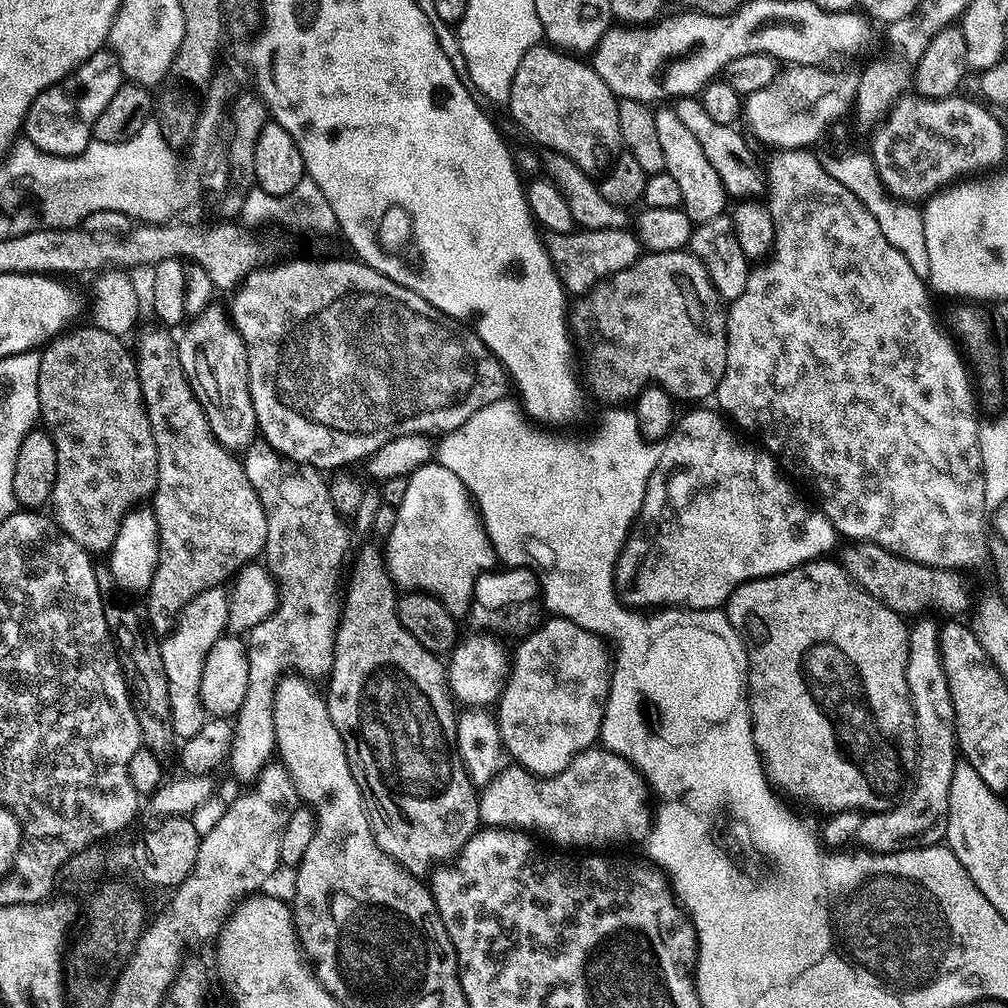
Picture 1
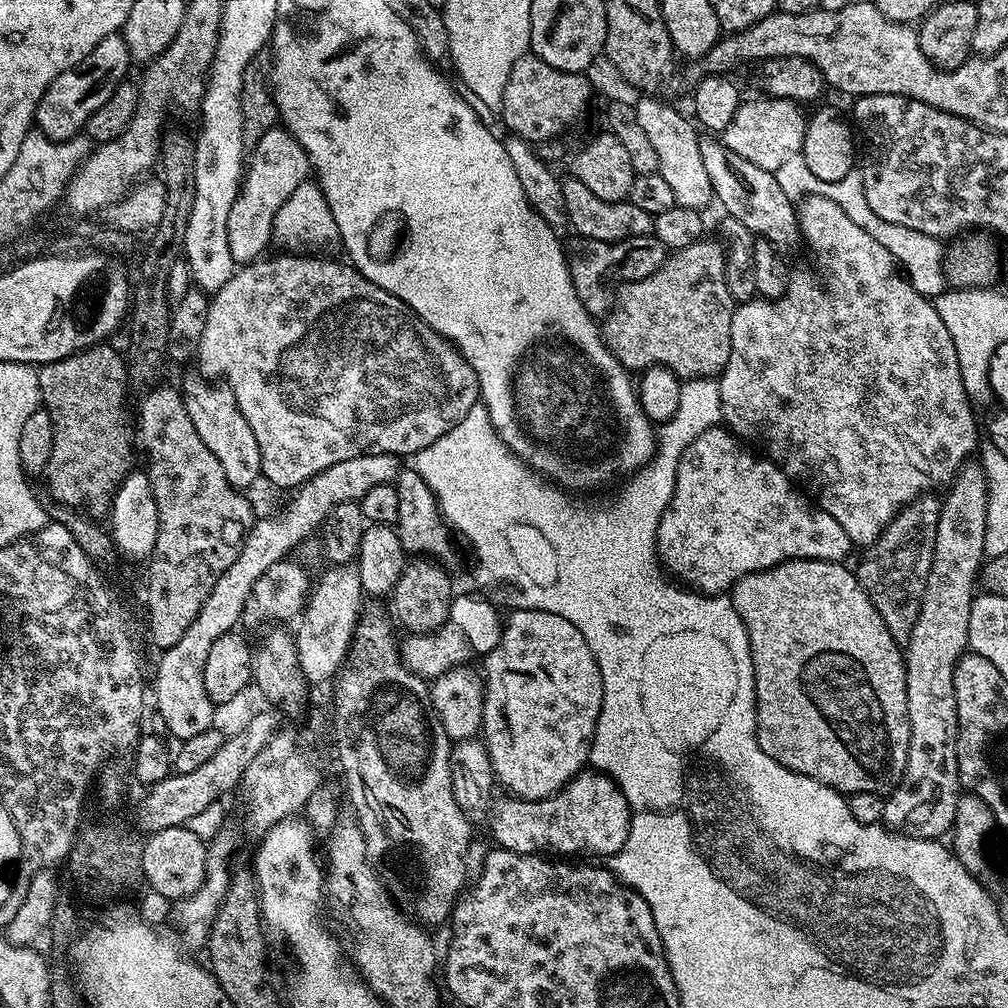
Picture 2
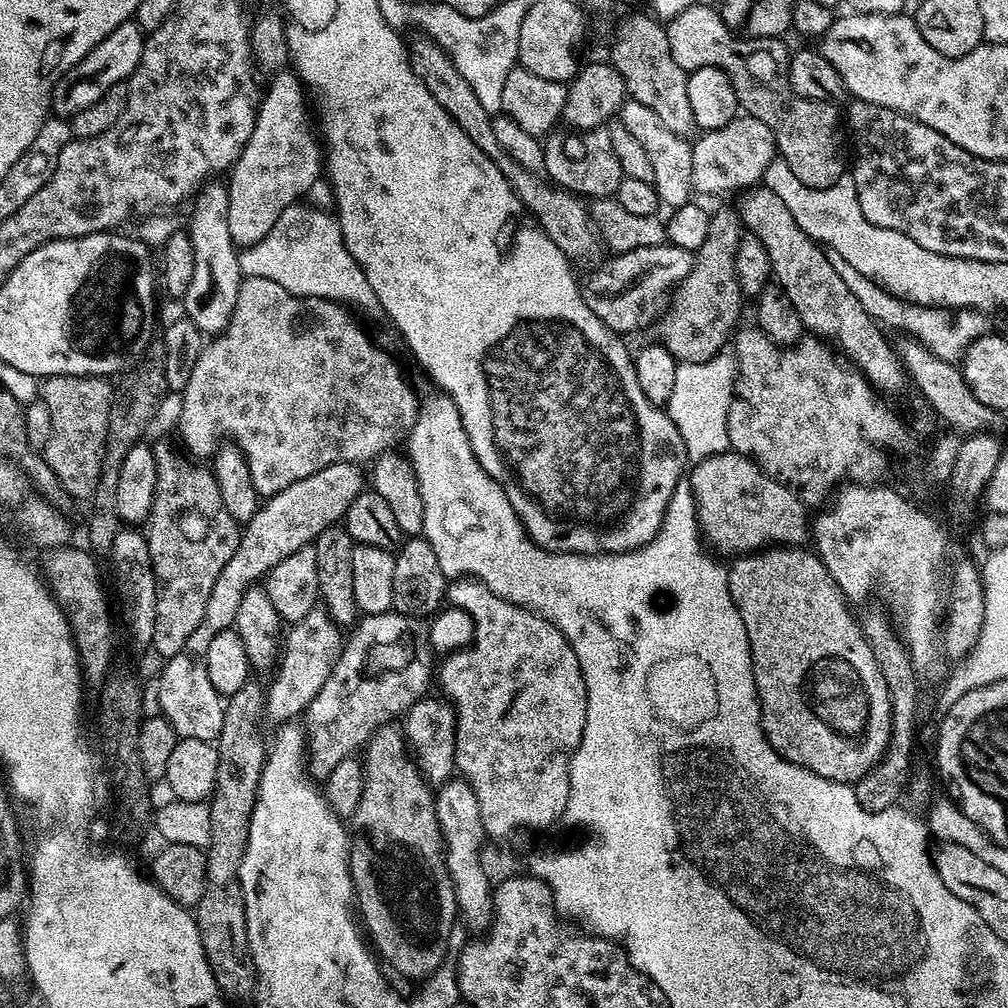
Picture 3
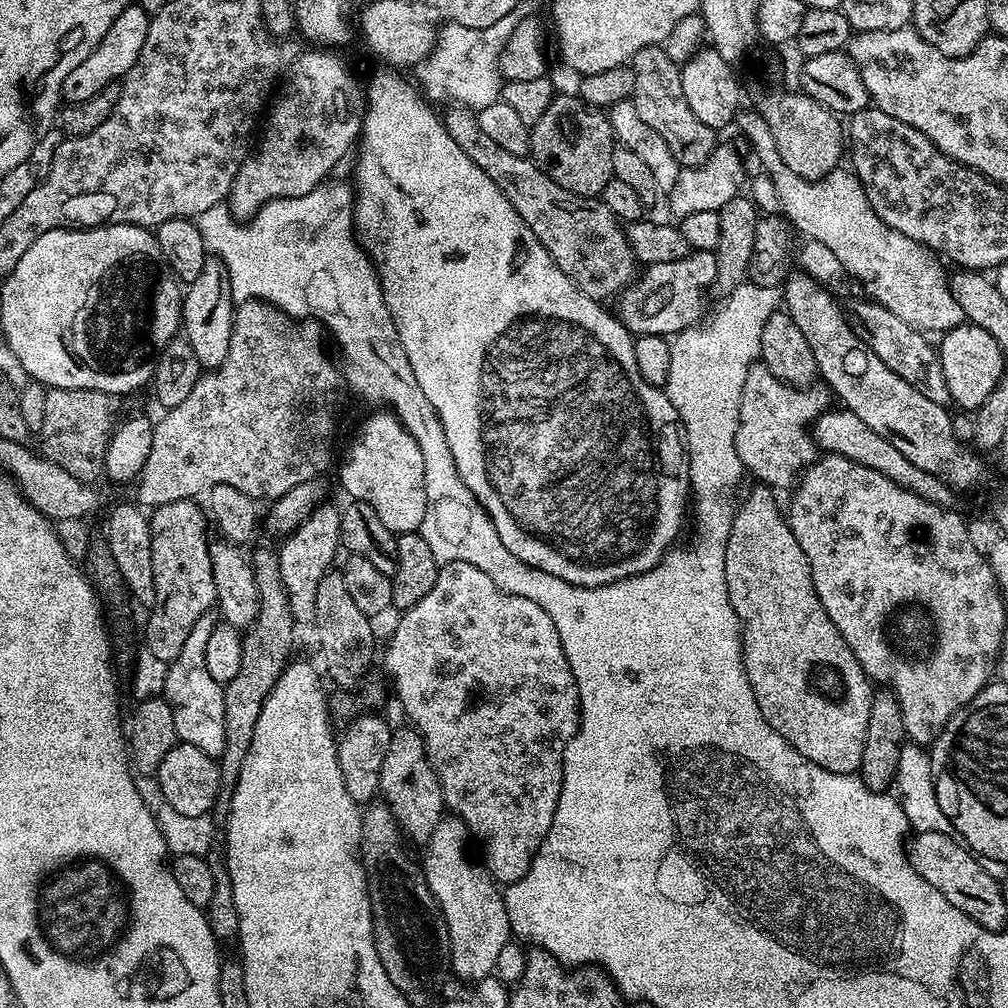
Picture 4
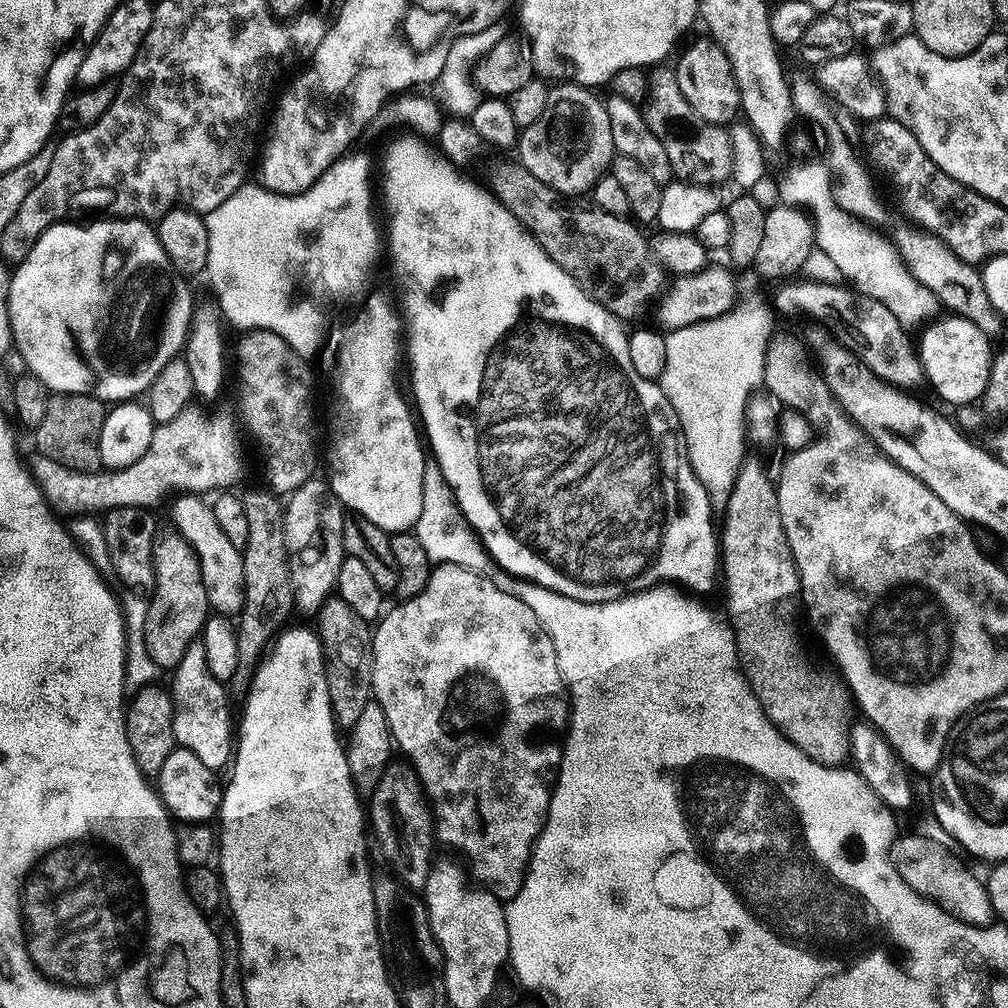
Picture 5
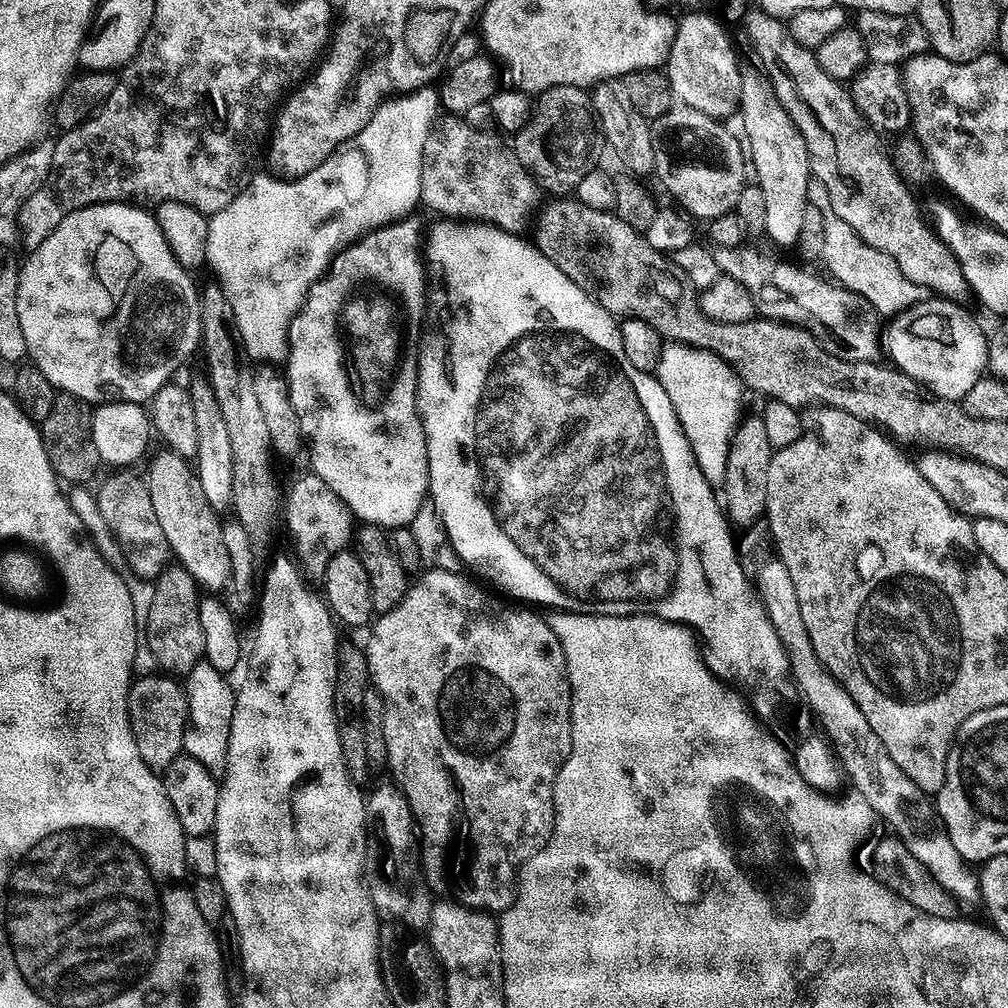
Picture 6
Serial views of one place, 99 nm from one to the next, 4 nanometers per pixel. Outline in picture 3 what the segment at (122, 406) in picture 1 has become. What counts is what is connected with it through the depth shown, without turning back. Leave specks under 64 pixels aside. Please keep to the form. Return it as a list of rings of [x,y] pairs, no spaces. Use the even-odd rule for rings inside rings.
[[[49,376],[39,389],[39,399],[44,401],[46,410],[50,410],[50,442],[46,442],[42,451],[50,470],[58,474],[58,482],[62,482],[62,486],[66,486],[66,490],[74,498],[90,498],[98,486],[108,437],[112,390],[113,385],[102,376]]]

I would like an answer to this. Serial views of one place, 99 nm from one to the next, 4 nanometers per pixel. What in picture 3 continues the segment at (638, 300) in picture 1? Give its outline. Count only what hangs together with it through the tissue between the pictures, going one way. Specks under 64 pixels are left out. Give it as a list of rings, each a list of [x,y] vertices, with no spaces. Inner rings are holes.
[[[735,207],[720,208],[711,213],[710,234],[706,242],[702,242],[699,252],[695,253],[690,274],[676,285],[668,313],[665,316],[663,313],[654,324],[655,339],[666,345],[676,361],[685,364],[706,362],[721,355],[725,351],[724,343],[733,339],[741,323],[742,293],[734,270],[734,254],[738,254],[741,235],[740,214]]]

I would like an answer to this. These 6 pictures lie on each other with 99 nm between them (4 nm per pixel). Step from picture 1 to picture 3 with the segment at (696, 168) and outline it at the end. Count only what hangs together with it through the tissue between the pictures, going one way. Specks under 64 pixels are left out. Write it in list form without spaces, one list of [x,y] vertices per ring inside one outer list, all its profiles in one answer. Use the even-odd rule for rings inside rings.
[[[631,98],[625,100],[624,105],[620,107],[618,118],[630,130],[630,134],[634,134],[634,138],[642,142],[642,147],[646,149],[646,155],[649,156],[654,169],[652,185],[656,187],[661,205],[673,209],[689,203],[694,196],[692,144],[685,137],[674,134],[674,130],[666,130],[666,126],[662,126],[661,120],[658,119],[658,114],[654,114],[654,110],[642,106],[642,102],[637,100]]]

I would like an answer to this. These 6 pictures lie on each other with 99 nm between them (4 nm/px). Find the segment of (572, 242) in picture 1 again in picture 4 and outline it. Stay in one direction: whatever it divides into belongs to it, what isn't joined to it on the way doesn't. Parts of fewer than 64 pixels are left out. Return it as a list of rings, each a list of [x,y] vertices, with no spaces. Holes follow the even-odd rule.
[[[689,251],[678,262],[649,264],[620,293],[618,318],[632,333],[638,336],[675,337],[687,328],[699,325],[704,312],[704,299],[716,283],[716,253]],[[644,272],[644,273],[643,273]],[[652,296],[656,301],[652,304]],[[701,315],[701,316],[700,316]]]

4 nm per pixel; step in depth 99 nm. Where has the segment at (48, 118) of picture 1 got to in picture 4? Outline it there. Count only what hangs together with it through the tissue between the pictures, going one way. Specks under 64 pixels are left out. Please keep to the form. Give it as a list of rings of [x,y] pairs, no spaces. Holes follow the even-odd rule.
[[[134,2],[126,6],[126,10],[122,10],[122,14],[114,18],[114,22],[110,22],[110,30],[106,30],[106,38],[102,38],[96,49],[86,58],[82,58],[82,62],[78,62],[78,66],[74,66],[70,74],[66,74],[66,82],[62,82],[60,91],[61,97],[69,104],[86,102],[86,98],[94,98],[94,94],[98,94],[102,86],[123,81],[124,75],[132,69],[134,62],[138,62],[138,54],[142,54],[149,19],[150,13],[142,10],[140,3]]]

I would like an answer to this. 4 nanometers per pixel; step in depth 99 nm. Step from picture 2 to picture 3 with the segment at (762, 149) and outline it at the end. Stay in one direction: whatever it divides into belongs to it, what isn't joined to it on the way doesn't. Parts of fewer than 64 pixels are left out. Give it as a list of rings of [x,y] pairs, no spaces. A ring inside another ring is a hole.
[[[747,114],[737,115],[736,119],[726,126],[695,137],[692,144],[693,189],[697,193],[705,192],[708,196],[720,196],[723,192],[739,193],[759,185],[764,179],[766,166],[776,155],[776,140],[772,131],[762,122],[758,122],[758,118]]]

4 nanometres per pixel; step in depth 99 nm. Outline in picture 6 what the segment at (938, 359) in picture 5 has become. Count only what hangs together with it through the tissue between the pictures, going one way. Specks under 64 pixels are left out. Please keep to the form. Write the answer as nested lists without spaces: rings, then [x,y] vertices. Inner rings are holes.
[[[929,298],[887,321],[882,348],[887,359],[934,396],[960,402],[988,368],[988,336],[954,300]]]

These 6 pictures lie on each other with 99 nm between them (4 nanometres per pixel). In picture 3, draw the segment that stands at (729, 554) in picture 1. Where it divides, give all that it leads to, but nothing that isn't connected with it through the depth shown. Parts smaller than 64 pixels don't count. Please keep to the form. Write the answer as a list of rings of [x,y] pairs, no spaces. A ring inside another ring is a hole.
[[[729,450],[708,456],[693,468],[696,469],[692,472],[690,483],[696,499],[696,521],[700,524],[701,537],[717,553],[747,554],[769,546],[800,546],[809,539],[810,512],[804,501],[782,482],[767,476],[750,457]]]

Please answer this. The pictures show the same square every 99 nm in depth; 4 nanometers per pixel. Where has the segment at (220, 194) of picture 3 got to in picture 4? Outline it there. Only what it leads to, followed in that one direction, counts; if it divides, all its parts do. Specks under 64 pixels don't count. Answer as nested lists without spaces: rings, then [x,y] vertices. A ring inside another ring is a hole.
[[[210,258],[204,264],[202,274],[198,274],[198,278],[194,278],[194,282],[187,285],[182,296],[182,332],[190,342],[201,369],[211,370],[222,366],[230,350],[233,319],[234,301],[228,272],[219,259]]]

